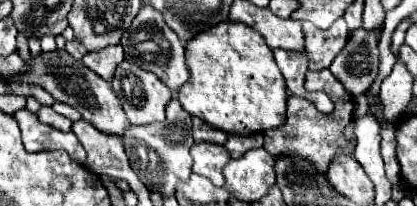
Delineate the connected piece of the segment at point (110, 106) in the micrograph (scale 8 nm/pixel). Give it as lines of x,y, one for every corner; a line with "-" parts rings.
53,51
53,53
41,53
37,59
31,57
31,73
25,73
17,79
21,81
37,81
41,87
45,87
55,101
67,103
73,109
81,113
85,121
89,121
95,129
107,135
117,135
123,139
125,129
129,127
129,121
121,109
121,103
117,101
117,95
113,93
111,85
107,81
101,81
91,69
85,69
81,61
73,59
67,51

